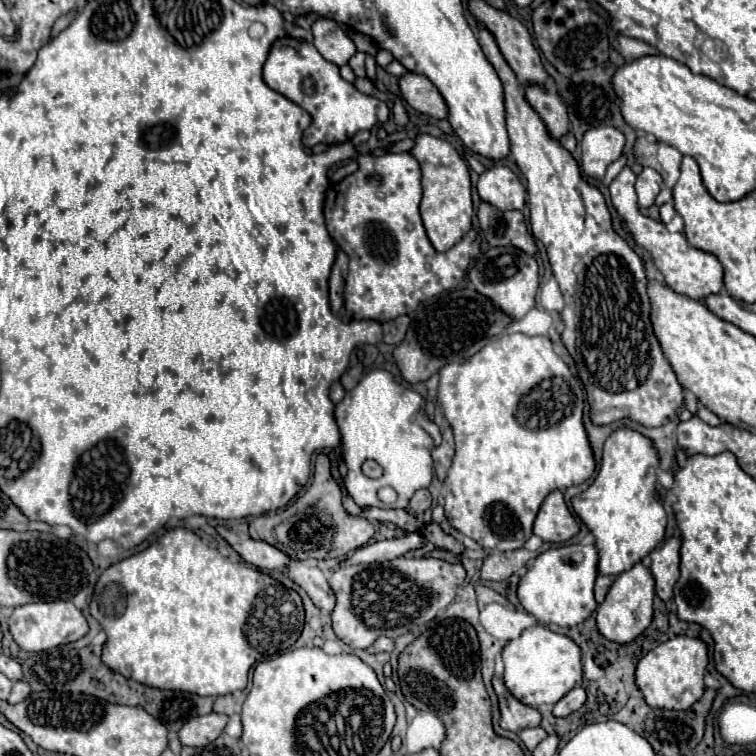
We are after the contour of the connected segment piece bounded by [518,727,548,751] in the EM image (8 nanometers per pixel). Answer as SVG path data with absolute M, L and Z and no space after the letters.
M542 727L522 729L518 735L520 735L520 739L524 741L524 745L526 745L526 749L528 749L528 751L534 751L534 747L536 747L542 739L546 739L546 737L548 737L548 733L546 733Z

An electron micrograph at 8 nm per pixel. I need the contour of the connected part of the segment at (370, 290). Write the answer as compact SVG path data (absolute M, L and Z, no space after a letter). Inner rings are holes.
M384 153L374 157L372 165L374 169L370 169L370 155L358 157L358 171L328 189L324 215L328 233L350 259L344 287L348 317L384 323L412 313L418 303L456 287L480 247L474 241L474 229L446 253L438 253L430 245L418 211L422 173L410 153ZM374 173L378 179L372 177Z

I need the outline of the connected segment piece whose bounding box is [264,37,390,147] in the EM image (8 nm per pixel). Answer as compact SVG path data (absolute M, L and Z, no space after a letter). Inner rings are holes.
M282 37L274 41L264 63L264 81L270 89L282 93L310 113L312 123L302 135L302 143L306 147L314 147L318 143L344 143L352 139L356 131L372 129L374 125L384 123L390 115L384 101L364 95L352 83L346 83L334 63L326 61L312 43L300 39Z

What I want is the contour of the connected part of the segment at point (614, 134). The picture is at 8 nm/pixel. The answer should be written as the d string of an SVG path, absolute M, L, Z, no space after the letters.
M612 127L588 129L582 137L582 173L592 179L602 179L608 165L614 163L624 149L624 135Z

